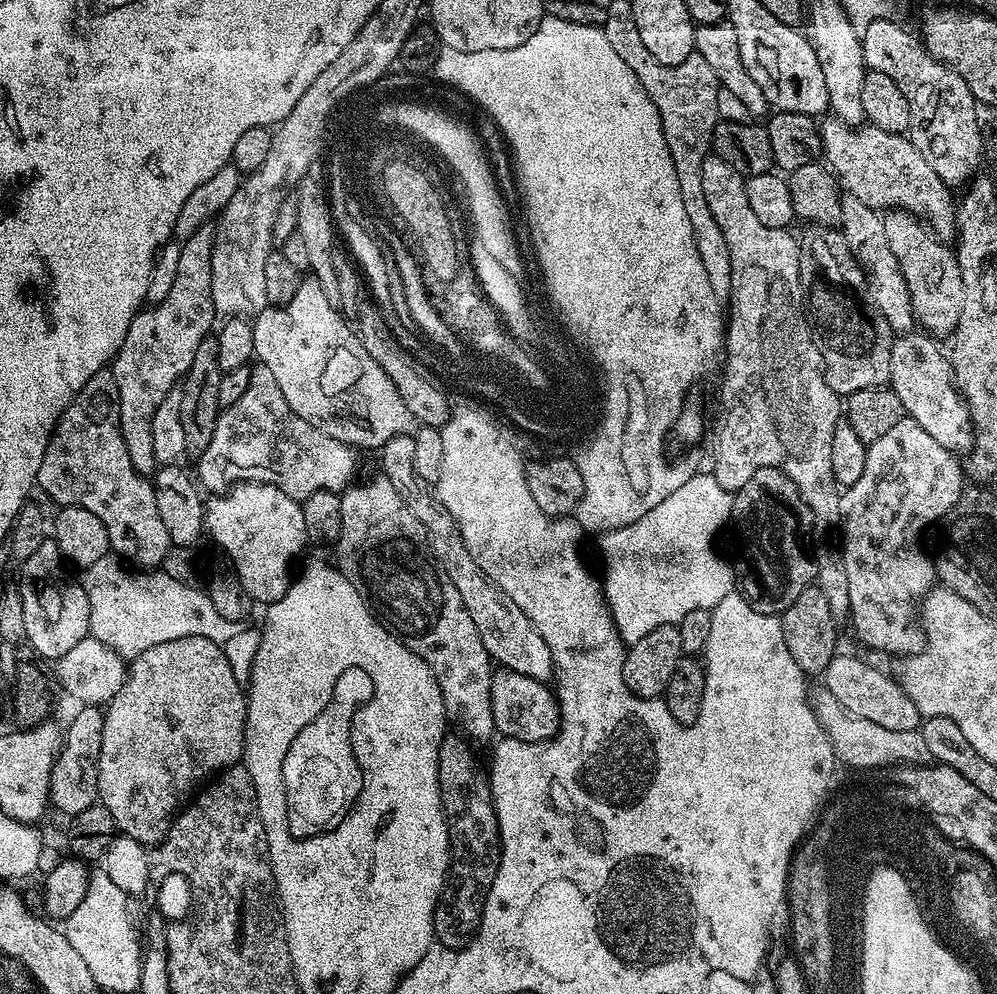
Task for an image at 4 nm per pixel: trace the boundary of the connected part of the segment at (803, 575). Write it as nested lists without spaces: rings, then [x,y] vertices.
[[[756,492],[748,504],[733,507],[730,529],[737,536],[736,552],[740,560],[731,561],[734,584],[758,614],[780,616],[790,602],[802,594],[802,590],[813,587],[816,579],[816,562],[804,553],[800,545],[800,524],[796,516],[784,504],[772,496]]]

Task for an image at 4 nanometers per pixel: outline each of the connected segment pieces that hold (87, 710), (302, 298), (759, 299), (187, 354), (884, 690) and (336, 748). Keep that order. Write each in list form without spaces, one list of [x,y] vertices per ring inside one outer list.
[[[95,704],[77,707],[72,721],[63,729],[63,744],[53,764],[50,774],[49,794],[51,807],[65,812],[71,818],[82,814],[98,800],[98,754],[102,754],[102,726],[104,725],[104,708]]]
[[[304,278],[296,288],[296,293],[288,300],[285,308],[269,306],[261,310],[252,320],[254,330],[255,359],[274,374],[278,382],[278,390],[282,390],[282,398],[298,414],[298,418],[306,418],[310,426],[322,430],[330,438],[338,438],[338,442],[351,444],[357,450],[383,448],[390,438],[405,435],[414,424],[410,410],[406,410],[406,402],[398,398],[398,390],[394,390],[394,382],[386,378],[386,372],[366,350],[353,325],[342,315],[339,307],[326,298],[326,290],[315,278]]]
[[[710,154],[702,162],[702,191],[706,193],[706,206],[710,206],[710,214],[714,214],[714,218],[726,238],[726,246],[730,250],[730,270],[732,271],[732,295],[730,297],[732,309],[727,309],[726,312],[726,351],[723,353],[723,356],[725,355],[724,381],[720,384],[720,425],[716,428],[716,461],[713,462],[710,472],[727,492],[736,494],[755,472],[760,472],[763,468],[777,468],[796,487],[797,494],[804,499],[805,506],[814,515],[836,518],[840,515],[842,489],[836,483],[834,469],[830,466],[830,441],[834,439],[834,426],[842,418],[842,400],[834,390],[830,390],[830,386],[826,382],[822,354],[818,350],[816,338],[812,334],[804,310],[804,291],[800,285],[800,246],[797,237],[791,236],[791,231],[762,226],[762,222],[754,215],[754,209],[750,207],[750,198],[746,198],[744,181],[745,177],[740,176],[738,170],[734,170],[734,166],[722,162],[722,158],[718,158],[714,154]]]
[[[211,227],[198,229],[179,245],[181,261],[170,294],[165,301],[137,312],[110,365],[118,386],[122,442],[126,442],[134,470],[146,478],[151,477],[158,467],[150,430],[154,410],[158,410],[162,398],[183,381],[190,370],[190,362],[194,362],[194,350],[198,350],[203,340],[209,339],[211,332],[208,331],[218,320],[212,297],[212,251],[215,245],[216,234]]]
[[[837,654],[830,658],[830,666],[822,673],[822,684],[838,702],[842,702],[842,706],[846,706],[846,710],[850,710],[850,714],[866,718],[866,722],[874,722],[885,730],[919,729],[922,717],[918,706],[910,702],[910,696],[902,690],[900,683],[885,669],[884,672],[856,656]]]
[[[350,666],[350,670],[342,670],[338,682],[334,682],[334,694],[330,702],[326,702],[316,721],[300,730],[298,738],[294,738],[294,742],[290,744],[290,750],[286,752],[286,762],[282,762],[282,778],[286,782],[288,825],[294,839],[310,838],[334,830],[356,805],[356,799],[362,790],[363,774],[352,748],[352,719],[371,698],[375,689],[372,675],[365,668]]]

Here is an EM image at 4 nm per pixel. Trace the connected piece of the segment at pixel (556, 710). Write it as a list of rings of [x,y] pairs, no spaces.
[[[500,668],[492,674],[492,709],[497,733],[509,740],[542,744],[551,740],[560,730],[560,705],[555,691],[547,683],[509,668]]]

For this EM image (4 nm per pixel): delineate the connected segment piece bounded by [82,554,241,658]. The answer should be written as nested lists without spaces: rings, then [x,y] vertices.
[[[115,554],[98,558],[94,566],[83,569],[82,576],[86,598],[90,598],[90,635],[125,658],[178,638],[201,636],[223,642],[241,627],[220,613],[221,605],[210,602],[203,587],[178,582],[163,570],[133,570]]]

